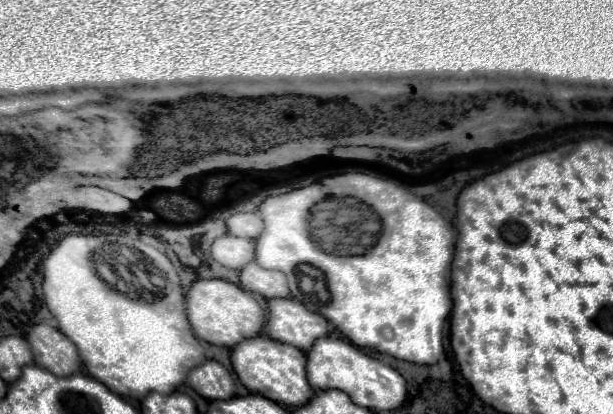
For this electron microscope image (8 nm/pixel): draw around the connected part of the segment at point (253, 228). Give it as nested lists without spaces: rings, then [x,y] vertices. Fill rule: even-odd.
[[[235,213],[225,221],[225,225],[229,235],[245,239],[257,239],[263,229],[263,221],[257,213]]]

